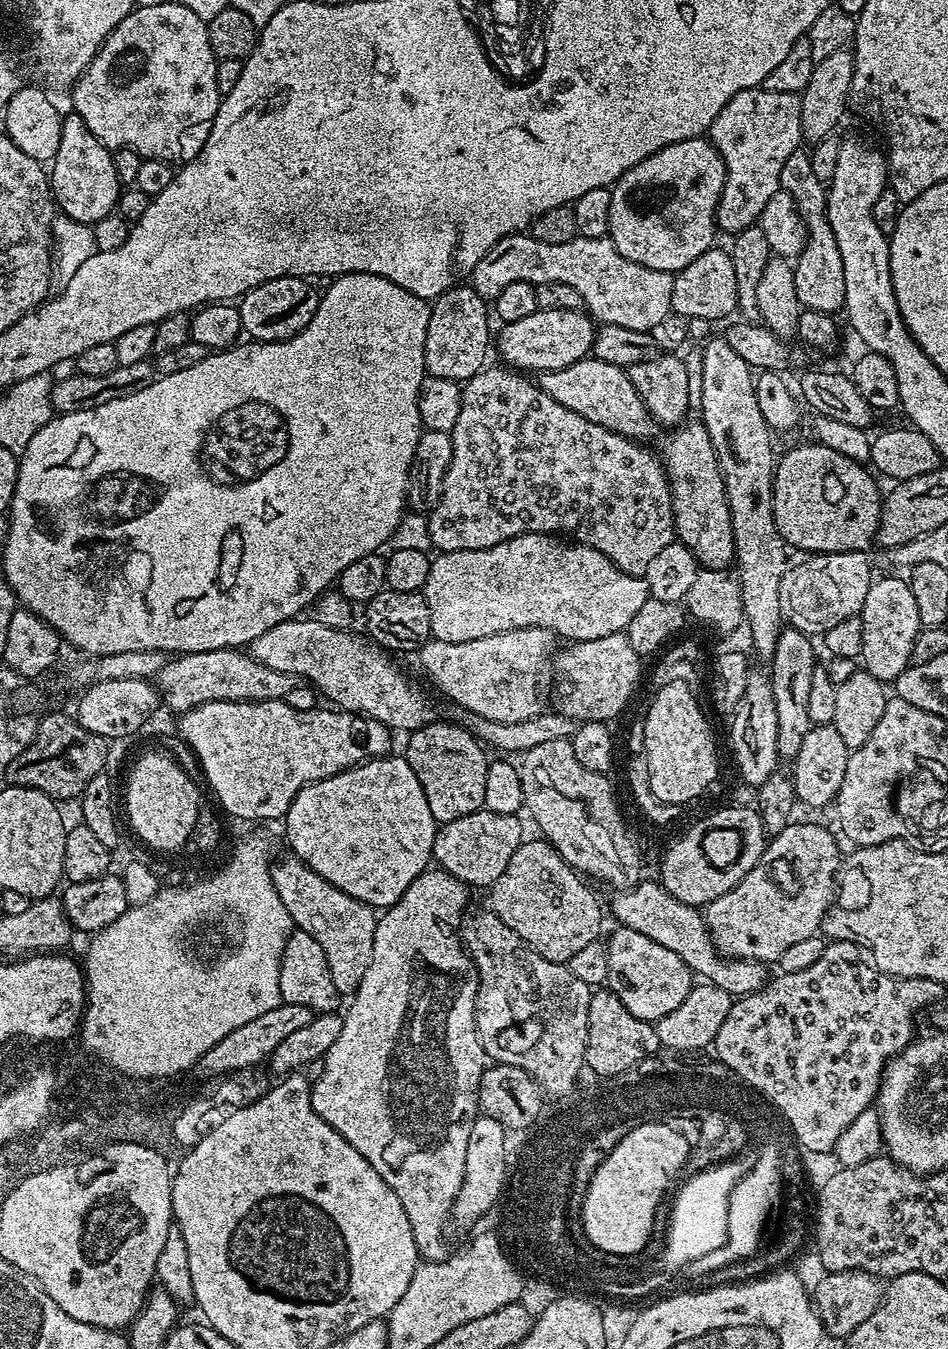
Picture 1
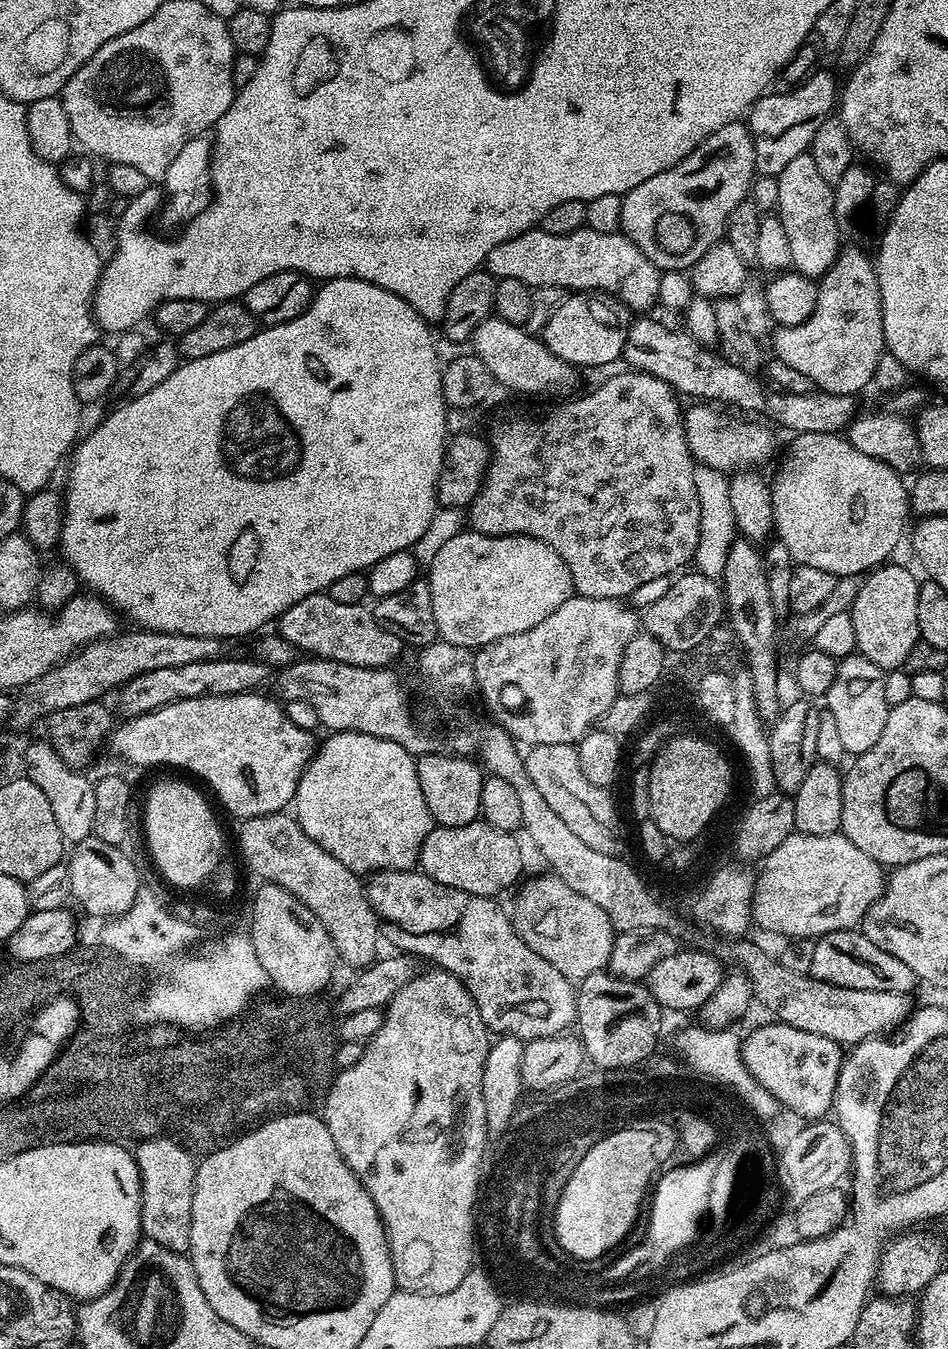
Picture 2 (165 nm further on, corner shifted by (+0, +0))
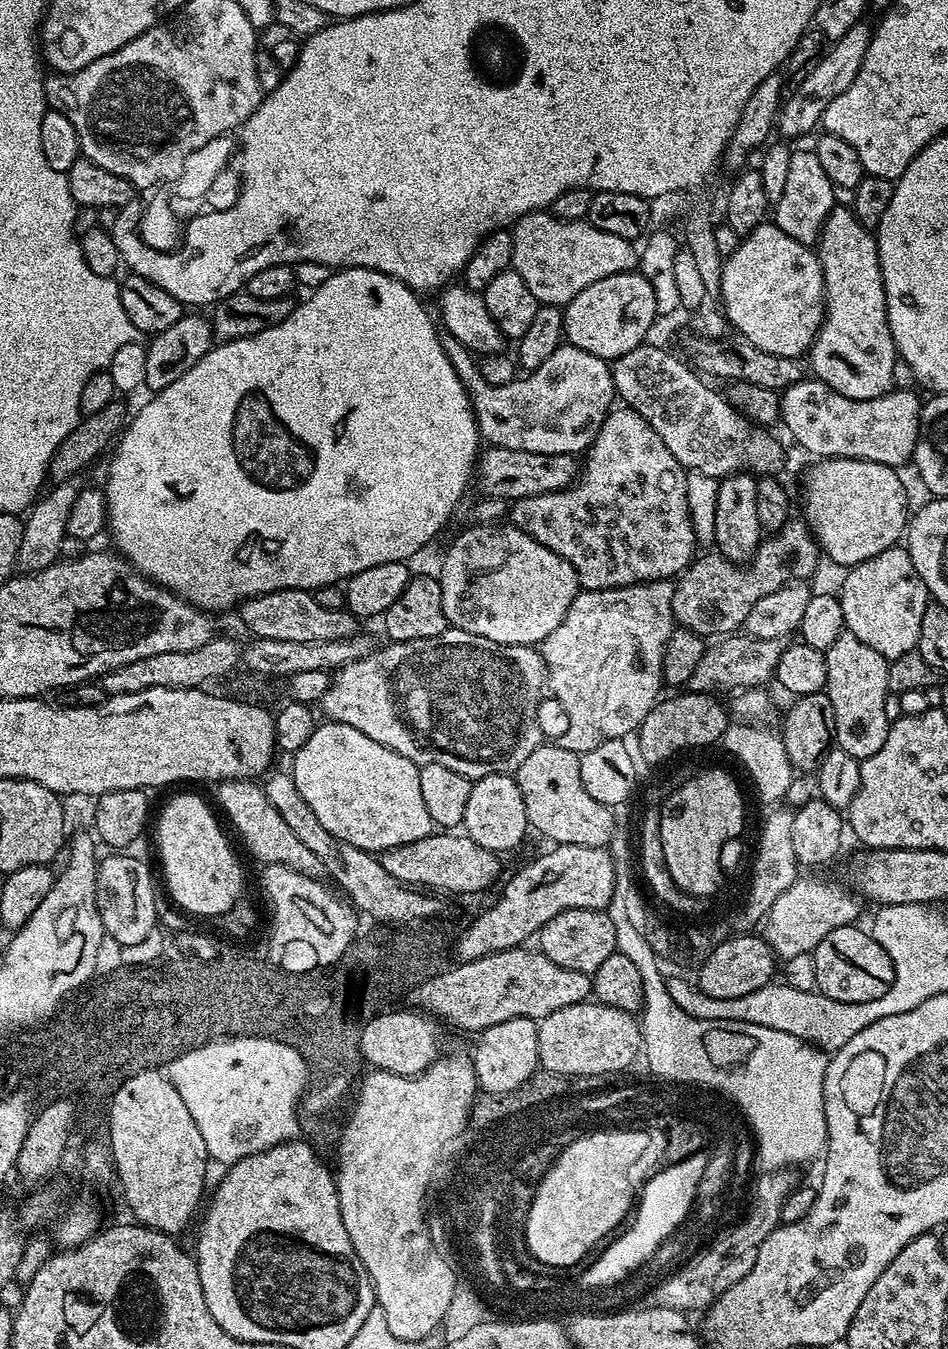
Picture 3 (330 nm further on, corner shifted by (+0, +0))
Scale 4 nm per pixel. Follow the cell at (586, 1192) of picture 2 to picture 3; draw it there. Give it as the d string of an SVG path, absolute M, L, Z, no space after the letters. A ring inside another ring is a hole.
M615 1130L611 1135L604 1131L589 1132L563 1148L552 1161L551 1168L540 1177L532 1196L532 1205L528 1208L528 1217L524 1220L524 1240L529 1254L551 1267L570 1267L584 1260L583 1256L595 1246L596 1236L611 1237L612 1228L620 1224L620 1212L627 1210L628 1203L629 1208L633 1203L632 1175L649 1148L650 1141L635 1130Z

